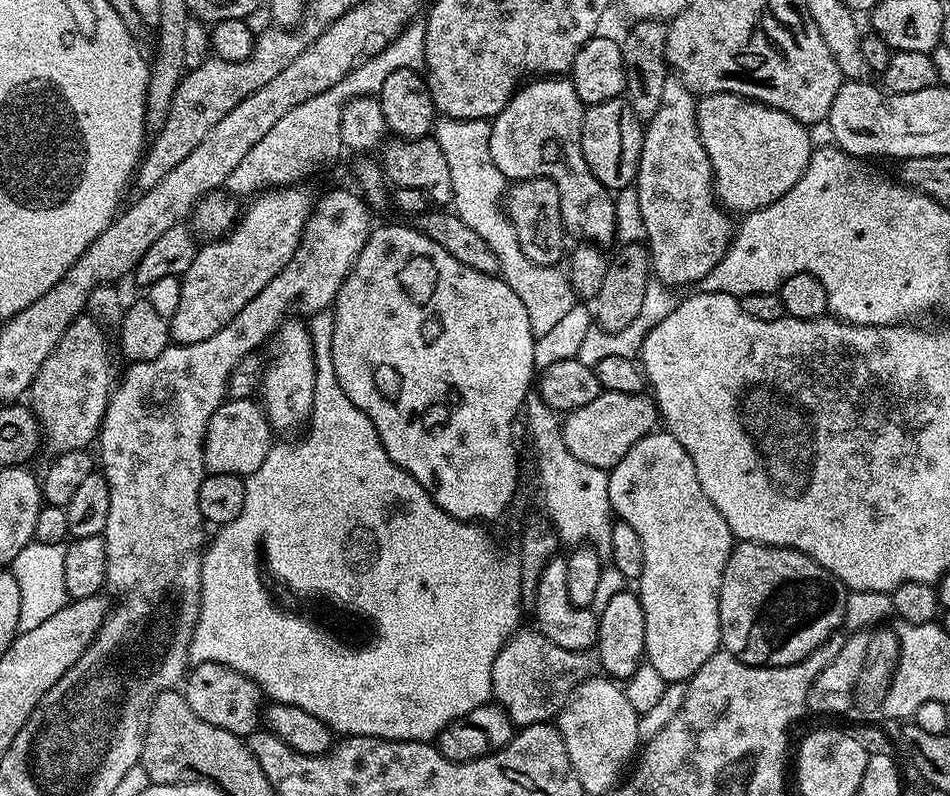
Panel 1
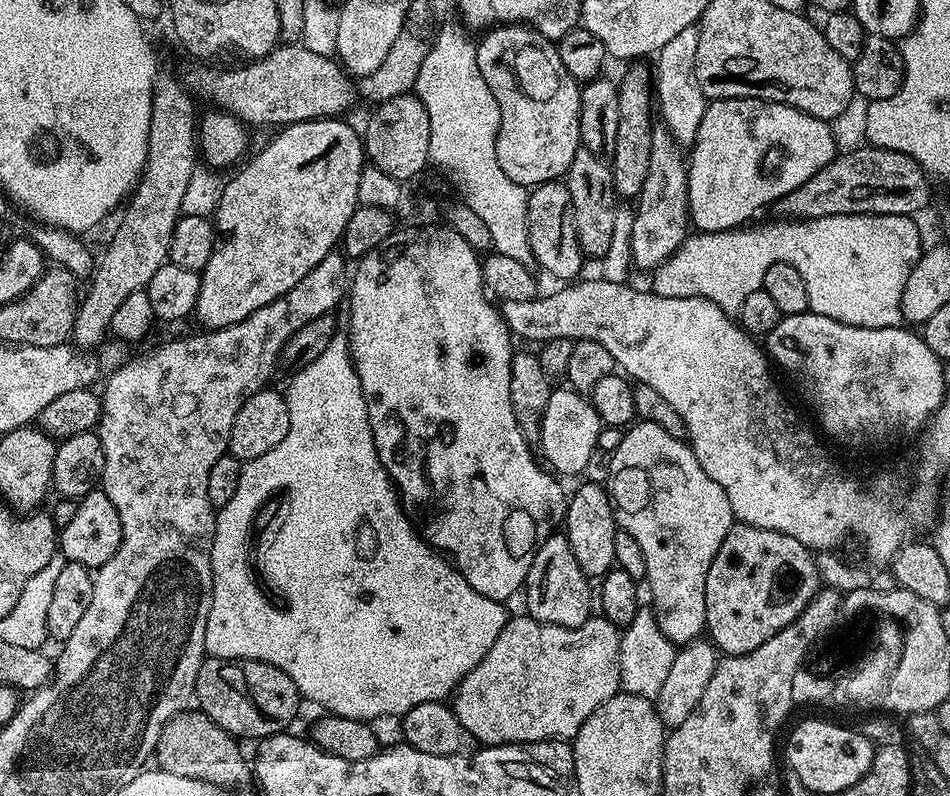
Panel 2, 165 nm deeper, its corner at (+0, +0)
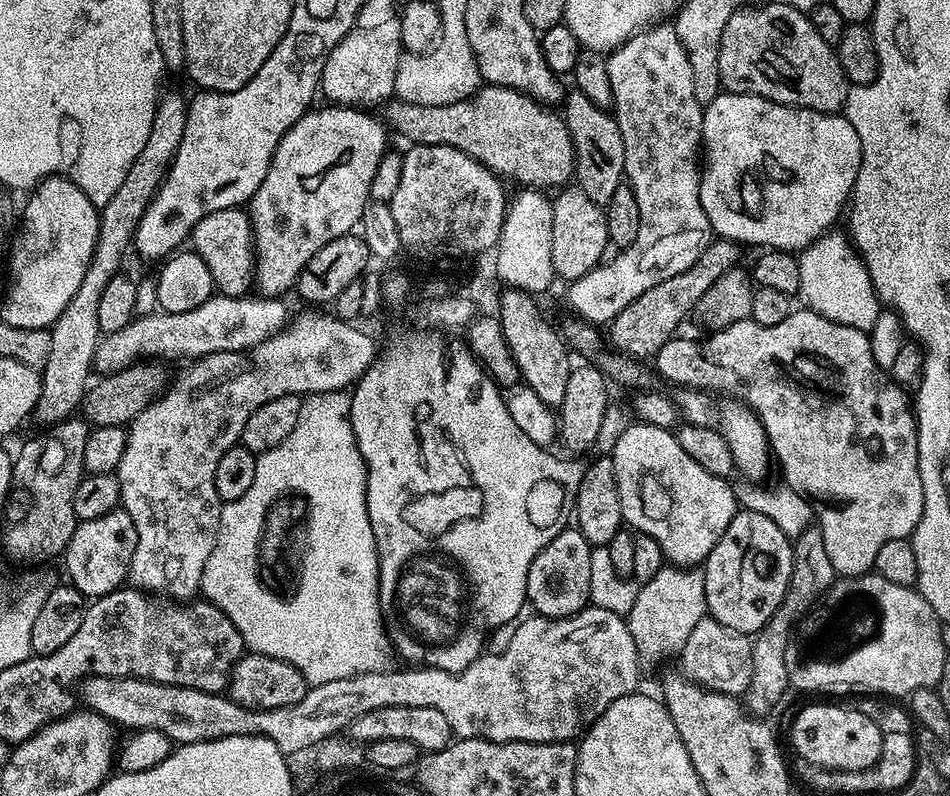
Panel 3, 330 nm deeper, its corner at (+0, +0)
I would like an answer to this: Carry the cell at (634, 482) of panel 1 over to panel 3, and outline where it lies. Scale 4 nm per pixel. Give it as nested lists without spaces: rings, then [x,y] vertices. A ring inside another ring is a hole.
[[[629,423],[610,455],[624,524],[636,532],[650,534],[662,546],[669,565],[703,565],[718,538],[726,534],[726,526],[736,517],[738,503],[733,485],[728,485],[725,477],[702,470],[667,428]]]

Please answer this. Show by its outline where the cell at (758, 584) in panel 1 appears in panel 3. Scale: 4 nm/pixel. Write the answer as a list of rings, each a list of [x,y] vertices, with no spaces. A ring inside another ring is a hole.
[[[745,510],[737,511],[736,517],[726,526],[726,534],[718,538],[714,550],[705,558],[702,571],[706,586],[707,615],[735,632],[755,634],[768,624],[768,619],[780,609],[788,593],[792,577],[793,541],[764,514]]]

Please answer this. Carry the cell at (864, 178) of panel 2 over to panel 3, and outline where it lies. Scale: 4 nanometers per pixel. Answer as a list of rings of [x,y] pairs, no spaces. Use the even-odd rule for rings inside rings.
[[[713,239],[702,250],[698,262],[682,274],[674,274],[674,278],[666,278],[666,282],[658,282],[658,286],[650,286],[646,294],[638,294],[626,310],[622,310],[615,316],[611,324],[607,325],[606,336],[611,347],[617,352],[624,353],[628,357],[648,358],[655,357],[667,340],[673,339],[680,328],[680,323],[688,315],[697,311],[700,299],[722,278],[727,272],[733,271],[740,260],[741,245],[733,240]]]

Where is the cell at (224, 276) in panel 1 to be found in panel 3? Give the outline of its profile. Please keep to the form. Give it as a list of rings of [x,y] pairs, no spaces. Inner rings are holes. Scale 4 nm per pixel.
[[[324,106],[328,108],[317,107],[315,110],[308,111],[301,120],[295,124],[278,142],[274,150],[274,158],[270,170],[266,170],[266,178],[262,178],[262,186],[253,194],[250,201],[250,219],[252,221],[252,234],[254,237],[254,288],[260,296],[264,298],[280,298],[285,294],[284,291],[291,289],[296,283],[296,279],[302,274],[306,262],[326,246],[326,242],[334,242],[334,238],[342,238],[349,235],[359,225],[360,220],[364,217],[364,210],[370,203],[372,195],[372,183],[374,174],[378,170],[378,162],[382,162],[384,153],[389,151],[388,136],[389,129],[386,127],[383,119],[371,116],[371,111],[361,110],[356,106]]]

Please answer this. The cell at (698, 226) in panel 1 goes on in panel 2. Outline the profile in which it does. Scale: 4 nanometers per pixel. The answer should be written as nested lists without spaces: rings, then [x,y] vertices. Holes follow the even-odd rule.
[[[696,26],[681,30],[654,57],[654,98],[658,103],[658,112],[659,115],[660,112],[664,115],[663,127],[668,129],[668,133],[681,146],[690,146],[695,142],[706,107],[706,99],[695,78],[695,54],[698,53],[699,34],[700,29]]]

